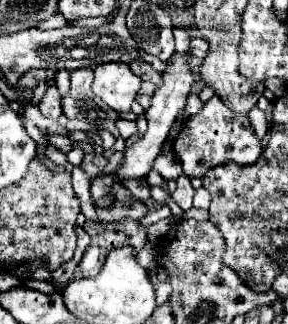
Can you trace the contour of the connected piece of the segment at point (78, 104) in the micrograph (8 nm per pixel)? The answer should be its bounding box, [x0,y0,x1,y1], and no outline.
[61,68,113,122]

